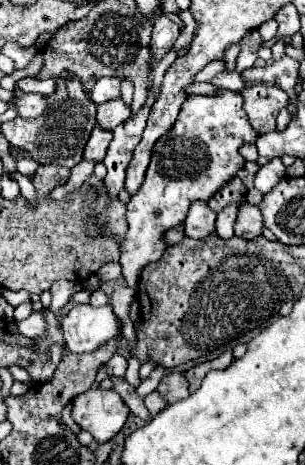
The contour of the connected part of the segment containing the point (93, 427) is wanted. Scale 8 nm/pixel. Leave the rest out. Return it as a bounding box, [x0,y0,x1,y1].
[73,388,129,444]

